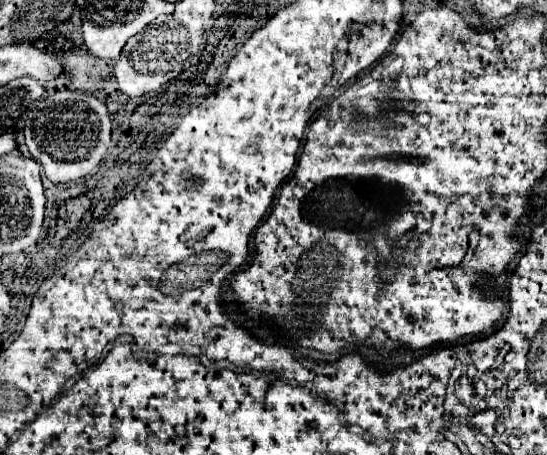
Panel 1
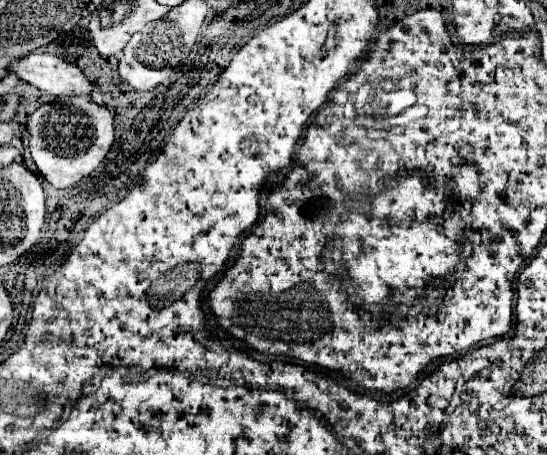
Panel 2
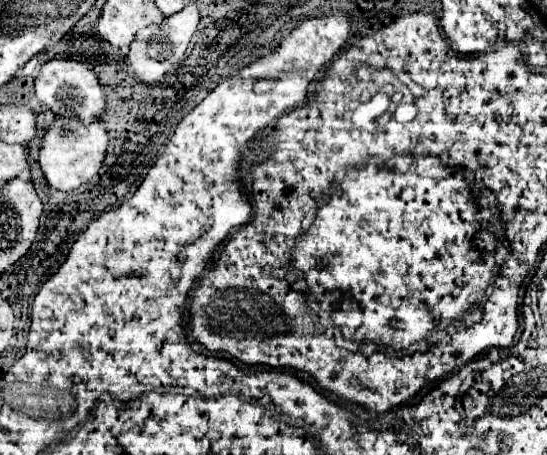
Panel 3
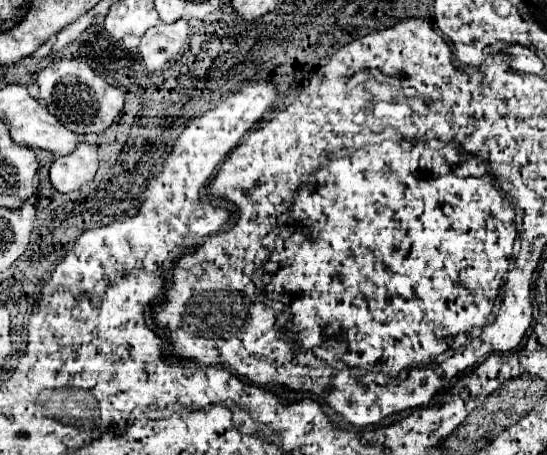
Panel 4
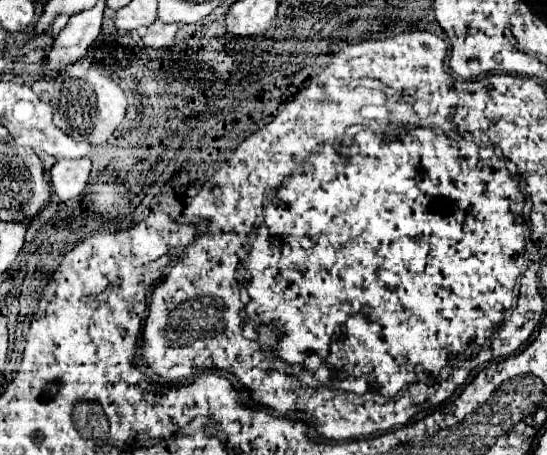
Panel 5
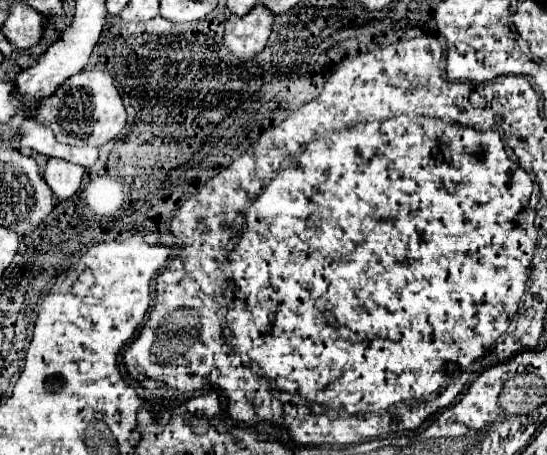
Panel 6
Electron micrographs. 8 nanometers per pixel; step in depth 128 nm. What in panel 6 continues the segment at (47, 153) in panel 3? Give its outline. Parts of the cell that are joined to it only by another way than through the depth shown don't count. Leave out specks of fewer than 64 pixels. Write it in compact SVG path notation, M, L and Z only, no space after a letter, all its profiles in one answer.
M50 158L44 168L44 180L60 200L66 200L76 194L82 176L84 176L84 168L60 158Z

